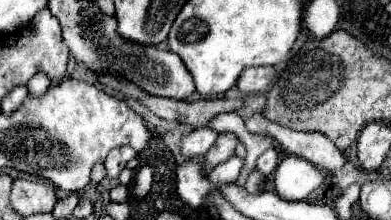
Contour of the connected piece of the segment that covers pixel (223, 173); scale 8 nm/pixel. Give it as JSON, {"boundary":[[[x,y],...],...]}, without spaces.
{"boundary":[[[233,156],[233,158],[229,158],[227,162],[215,166],[209,176],[211,176],[215,182],[235,182],[235,180],[239,178],[243,166],[245,166],[245,162],[243,162],[239,156]]]}

